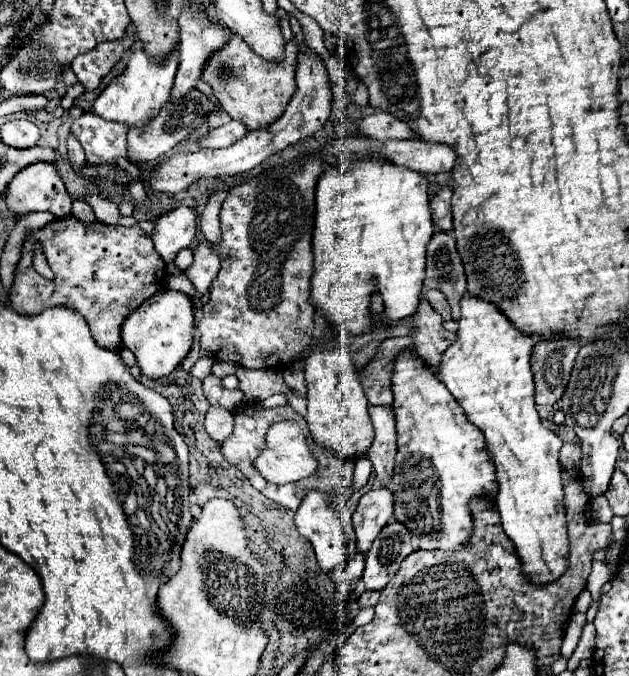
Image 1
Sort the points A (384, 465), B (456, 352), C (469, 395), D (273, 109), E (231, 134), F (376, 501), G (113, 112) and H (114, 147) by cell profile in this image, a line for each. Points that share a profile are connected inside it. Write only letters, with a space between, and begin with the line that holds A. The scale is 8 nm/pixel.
A
B C
D
E
F
G
H

